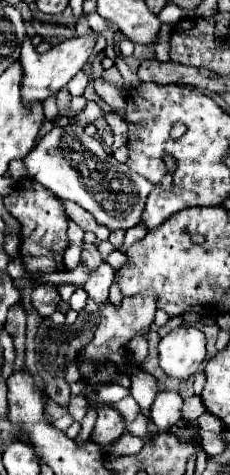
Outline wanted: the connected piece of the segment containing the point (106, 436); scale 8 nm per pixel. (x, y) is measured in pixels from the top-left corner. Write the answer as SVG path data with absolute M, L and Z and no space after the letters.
M109 405L99 407L97 413L99 413L99 417L97 417L97 423L95 423L95 429L93 429L91 439L97 441L101 445L101 449L109 451L111 443L125 433L125 423L117 415L117 411L111 409Z

